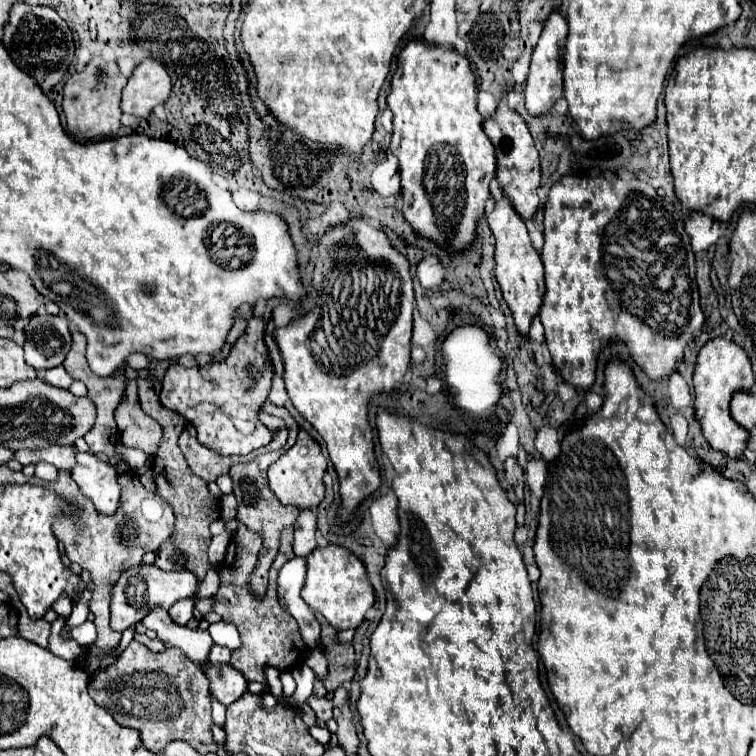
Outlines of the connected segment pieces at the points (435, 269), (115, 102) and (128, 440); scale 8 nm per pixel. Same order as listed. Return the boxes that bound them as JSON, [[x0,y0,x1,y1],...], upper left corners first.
[[418,255,448,289],[62,57,126,141],[116,381,162,457]]

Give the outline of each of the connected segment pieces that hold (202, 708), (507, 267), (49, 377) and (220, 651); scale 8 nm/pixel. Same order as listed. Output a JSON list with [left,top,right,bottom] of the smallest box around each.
[[88,641,218,755],[488,195,544,333],[44,365,72,389],[210,645,232,665]]

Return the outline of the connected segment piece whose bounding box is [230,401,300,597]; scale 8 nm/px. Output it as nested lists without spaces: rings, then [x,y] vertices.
[[[266,401],[262,409],[264,409],[266,413],[270,413],[270,415],[276,415],[276,417],[284,419],[284,423],[286,423],[286,427],[288,427],[288,441],[286,441],[286,445],[284,445],[280,451],[262,453],[262,455],[258,455],[258,457],[256,457],[254,461],[250,461],[250,463],[234,463],[234,465],[232,465],[232,471],[230,471],[230,477],[232,477],[232,481],[234,481],[234,495],[236,495],[236,499],[238,499],[238,515],[236,515],[236,519],[242,521],[244,525],[248,525],[250,531],[256,531],[256,533],[264,539],[264,547],[262,547],[262,551],[259,553],[256,569],[250,577],[250,589],[252,589],[256,597],[263,597],[266,591],[268,572],[274,561],[274,557],[276,557],[276,553],[278,553],[278,543],[280,543],[280,533],[282,533],[282,529],[294,525],[296,519],[298,519],[298,513],[300,513],[296,507],[286,507],[286,505],[282,505],[282,503],[276,499],[276,495],[270,491],[268,479],[266,479],[266,469],[268,469],[268,465],[274,463],[288,447],[294,445],[296,435],[298,435],[298,423],[294,421],[294,417],[292,417],[284,407],[276,407],[276,405],[270,403],[270,401]]]

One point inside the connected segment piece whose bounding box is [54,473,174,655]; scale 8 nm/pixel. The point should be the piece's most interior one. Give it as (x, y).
(107, 544)

